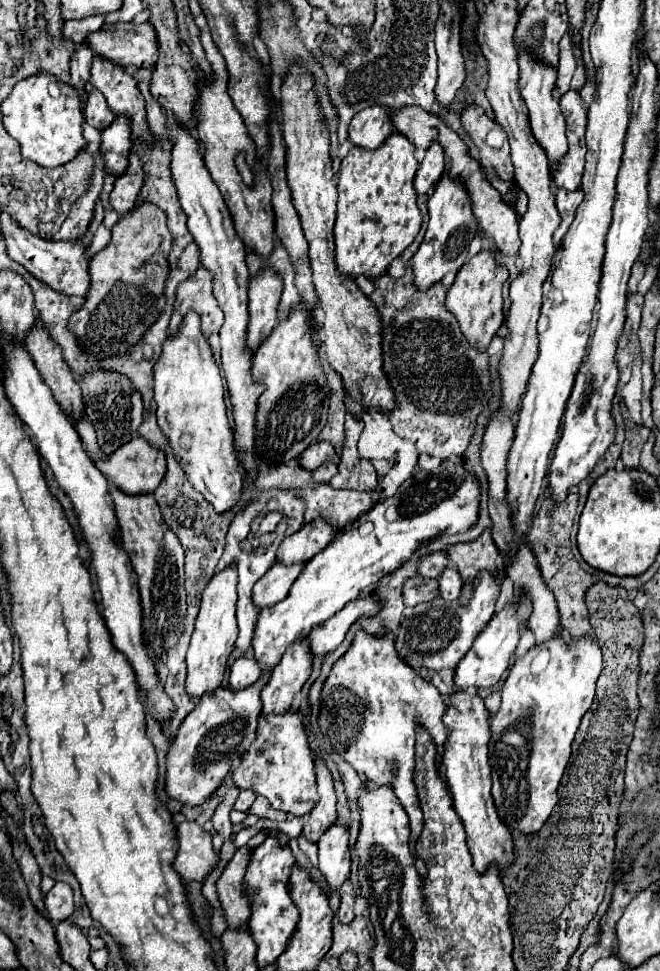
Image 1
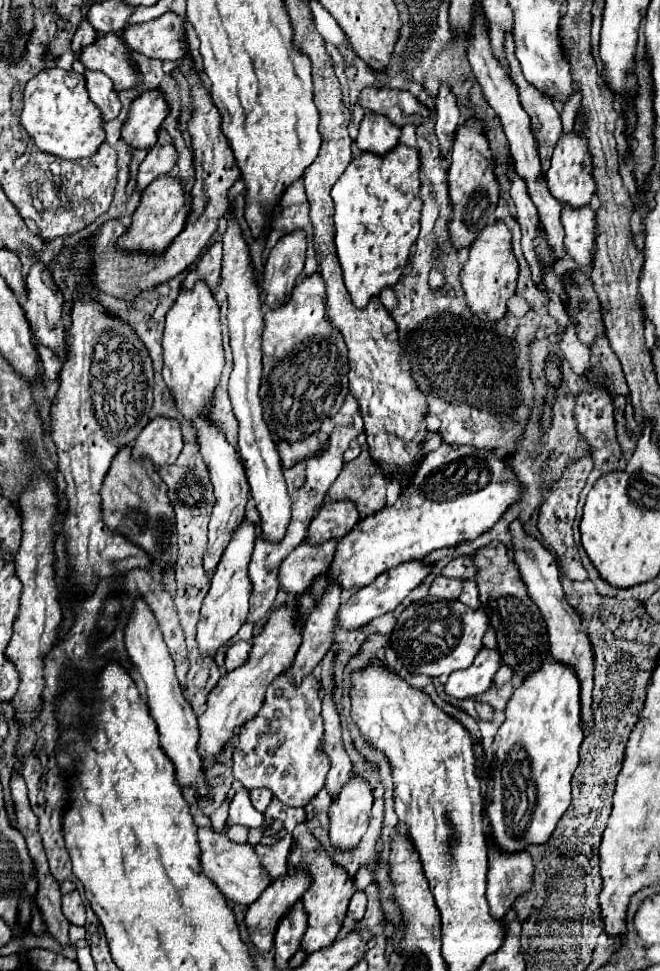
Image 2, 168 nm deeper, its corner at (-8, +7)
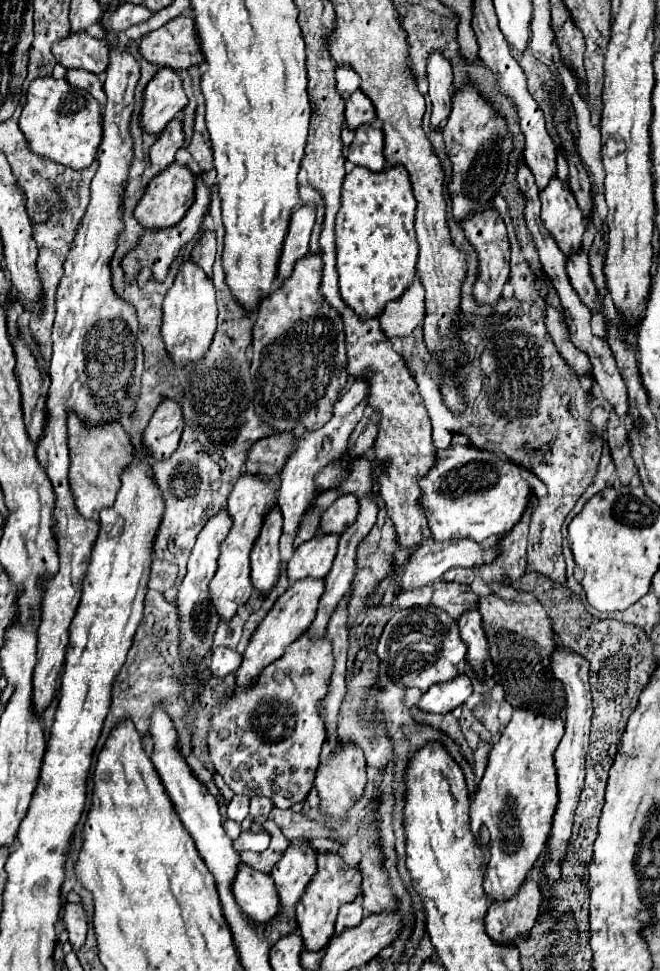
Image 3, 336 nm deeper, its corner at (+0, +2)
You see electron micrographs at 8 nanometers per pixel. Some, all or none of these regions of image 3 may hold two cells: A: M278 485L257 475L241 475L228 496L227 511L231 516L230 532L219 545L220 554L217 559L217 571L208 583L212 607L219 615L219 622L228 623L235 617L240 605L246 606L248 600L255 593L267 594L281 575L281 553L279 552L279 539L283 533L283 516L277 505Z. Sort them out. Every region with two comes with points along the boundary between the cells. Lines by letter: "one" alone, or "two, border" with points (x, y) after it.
A: two, border (276, 504), (265, 513), (249, 553), (250, 578), (256, 592)

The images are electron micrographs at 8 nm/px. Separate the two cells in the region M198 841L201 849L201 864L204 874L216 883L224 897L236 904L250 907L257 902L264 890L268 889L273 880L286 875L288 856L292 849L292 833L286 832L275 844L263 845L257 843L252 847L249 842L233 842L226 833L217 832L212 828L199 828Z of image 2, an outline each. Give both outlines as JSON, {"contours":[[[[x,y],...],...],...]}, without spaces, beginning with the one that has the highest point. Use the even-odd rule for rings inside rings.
{"contours":[[[[200,827],[197,835],[203,872],[216,883],[224,897],[244,907],[250,907],[257,902],[264,890],[272,884],[273,878],[269,877],[265,866],[262,866],[255,847],[247,841],[245,843],[233,842],[226,833],[217,832],[212,828]]],[[[286,832],[282,839],[275,844],[263,845],[257,843],[255,846],[256,855],[261,860],[262,866],[265,866],[269,877],[273,880],[286,875],[288,870],[288,856],[292,849],[293,843],[292,833]]]]}

